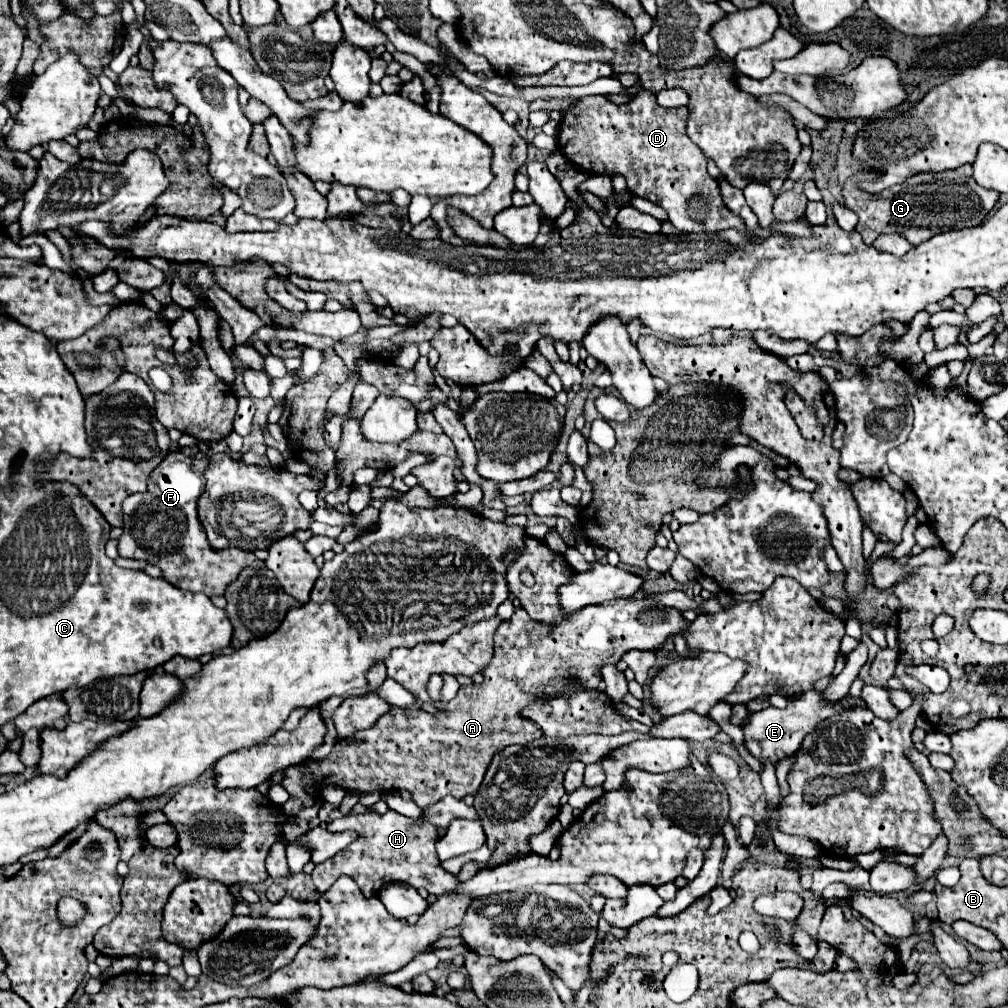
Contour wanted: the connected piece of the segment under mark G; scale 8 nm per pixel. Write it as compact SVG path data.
M970 164L958 170L922 172L912 176L904 184L886 188L878 194L870 194L862 190L858 186L858 180L850 178L842 188L842 196L844 196L844 206L856 212L860 218L856 230L860 232L866 244L872 244L880 234L898 232L906 236L914 246L946 230L980 226L1000 198L1000 194L996 194L994 190L982 188L978 186L978 182L974 182Z

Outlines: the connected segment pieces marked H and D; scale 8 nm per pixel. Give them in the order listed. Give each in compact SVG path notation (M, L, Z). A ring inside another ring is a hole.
M370 810L364 814L348 814L338 820L332 820L326 828L334 832L354 830L358 832L358 838L348 844L346 850L338 852L334 858L318 864L312 870L312 880L320 892L326 892L342 874L350 876L366 896L374 896L384 884L390 882L404 882L414 888L426 888L428 894L446 896L448 884L452 886L460 882L458 876L442 868L434 848L438 840L438 828L428 820L418 822L394 810L388 810L386 814Z
M642 90L632 96L626 104L614 104L608 96L588 96L578 100L576 104L560 110L562 122L558 126L558 148L566 156L570 164L578 170L594 176L624 176L628 190L636 196L642 196L658 206L662 206L668 214L668 220L680 232L720 232L728 228L736 228L740 232L748 232L742 224L742 218L734 216L720 196L720 186L714 182L706 170L706 158L698 150L698 146L686 136L688 108L662 108L656 102L656 94L650 90Z

